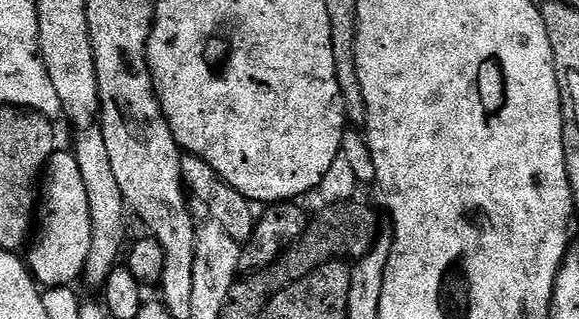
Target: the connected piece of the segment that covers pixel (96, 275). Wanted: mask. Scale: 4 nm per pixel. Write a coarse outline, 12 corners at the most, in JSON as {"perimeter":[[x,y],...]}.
{"perimeter":[[99,126],[74,154],[92,222],[82,279],[103,288],[121,262],[129,216]]}

